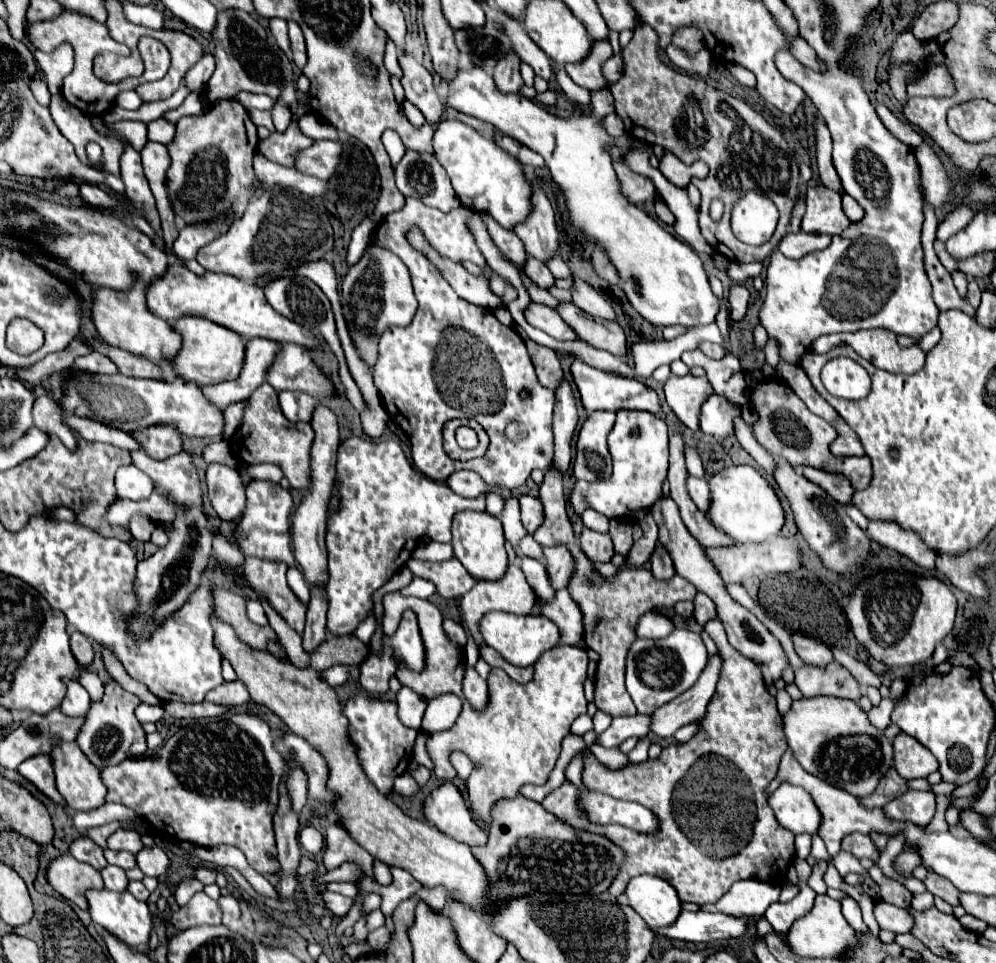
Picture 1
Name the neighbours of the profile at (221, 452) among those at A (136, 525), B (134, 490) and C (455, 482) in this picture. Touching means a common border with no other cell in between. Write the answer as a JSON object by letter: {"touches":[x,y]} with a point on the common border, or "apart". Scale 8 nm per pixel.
{"A":"apart","B":"apart","C":"apart"}

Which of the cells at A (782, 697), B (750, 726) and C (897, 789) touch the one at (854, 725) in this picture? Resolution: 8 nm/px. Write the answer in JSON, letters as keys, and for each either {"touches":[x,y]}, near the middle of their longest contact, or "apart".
{"A":{"touches":[789,709]},"B":{"touches":[783,731]},"C":{"touches":[878,783]}}

